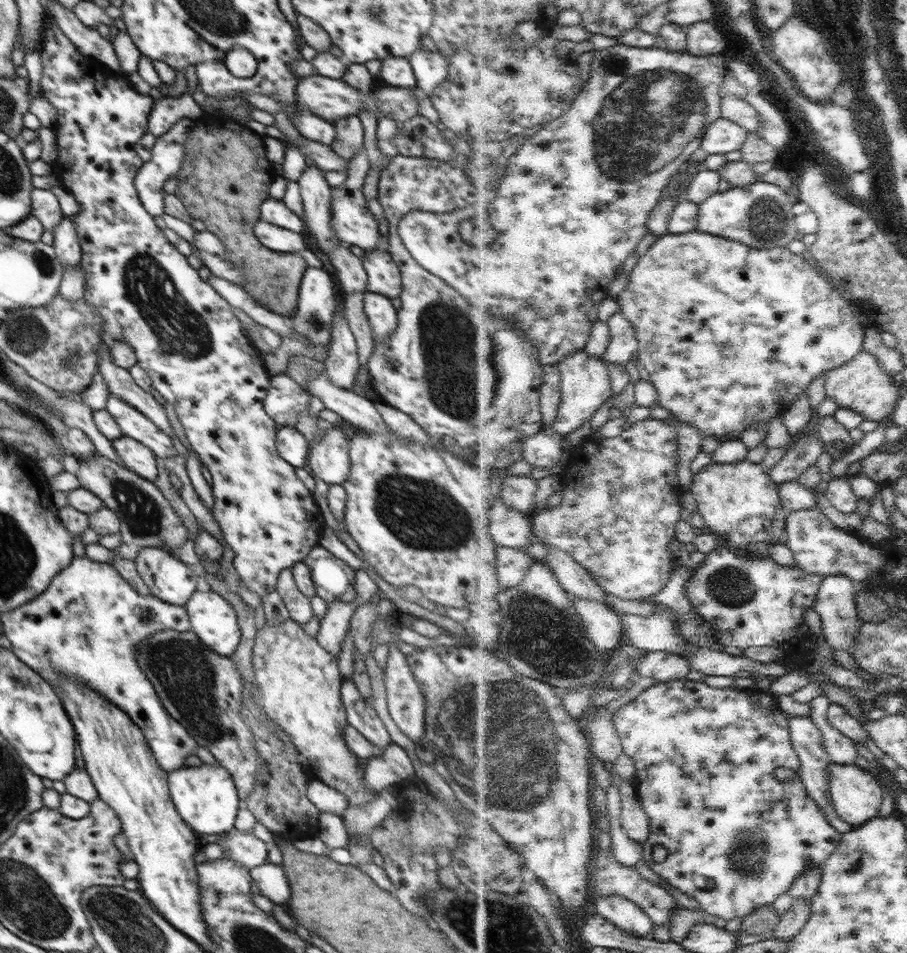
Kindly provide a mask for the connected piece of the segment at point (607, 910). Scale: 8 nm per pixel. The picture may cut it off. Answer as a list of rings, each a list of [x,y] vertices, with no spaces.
[[[602,896],[596,900],[598,913],[624,931],[638,936],[653,936],[656,924],[634,900],[626,896]]]

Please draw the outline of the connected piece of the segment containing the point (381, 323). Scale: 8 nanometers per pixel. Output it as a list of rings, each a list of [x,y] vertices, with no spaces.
[[[365,292],[363,305],[368,323],[372,325],[372,339],[384,342],[398,326],[396,308],[387,296],[376,292]]]

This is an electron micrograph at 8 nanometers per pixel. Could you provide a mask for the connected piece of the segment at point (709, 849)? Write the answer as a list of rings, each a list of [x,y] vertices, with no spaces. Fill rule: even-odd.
[[[688,679],[658,682],[624,706],[622,710],[617,711],[613,719],[618,734],[622,737],[625,752],[637,768],[636,781],[644,801],[644,809],[650,815],[652,823],[652,834],[648,842],[644,843],[646,863],[674,887],[696,898],[701,903],[702,909],[708,913],[727,921],[733,918],[743,920],[762,908],[771,907],[782,894],[792,890],[792,885],[800,879],[800,875],[804,875],[804,871],[808,871],[812,865],[826,867],[828,860],[839,850],[843,842],[843,834],[836,830],[836,826],[832,826],[831,818],[824,812],[819,802],[811,796],[803,777],[799,776],[803,770],[803,761],[795,749],[795,741],[792,738],[792,716],[784,712],[784,708],[778,702],[778,696],[771,690],[766,692],[748,689],[744,686],[744,682],[733,688],[712,688],[708,682],[694,682]],[[778,768],[791,769],[794,771],[794,778],[786,781],[780,780],[776,776]],[[656,844],[663,845],[669,852],[663,863],[656,862],[654,858]]]

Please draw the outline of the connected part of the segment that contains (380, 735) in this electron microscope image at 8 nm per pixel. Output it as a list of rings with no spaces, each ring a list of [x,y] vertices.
[[[349,678],[342,680],[341,700],[346,710],[347,724],[357,729],[377,748],[386,747],[390,743],[390,734],[373,709],[373,705],[366,703]]]

